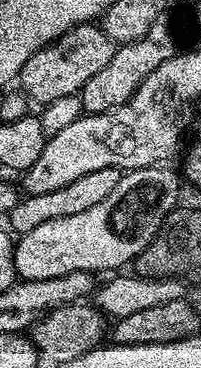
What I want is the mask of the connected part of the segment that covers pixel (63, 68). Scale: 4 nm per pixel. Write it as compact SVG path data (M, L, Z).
M80 22L72 24L66 32L55 37L50 44L36 49L35 53L28 57L27 61L19 69L17 77L22 91L28 97L35 96L42 102L50 102L56 96L70 96L78 93L84 83L100 67L107 64L113 53L113 41L102 27L95 22Z

